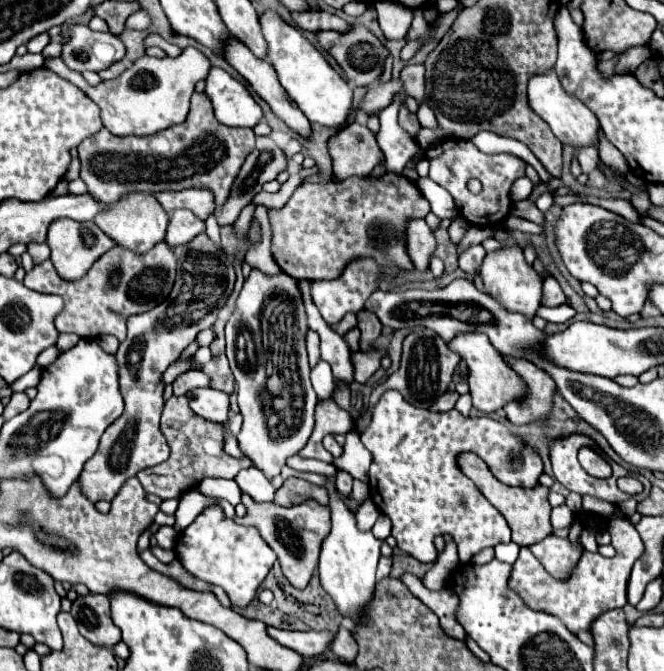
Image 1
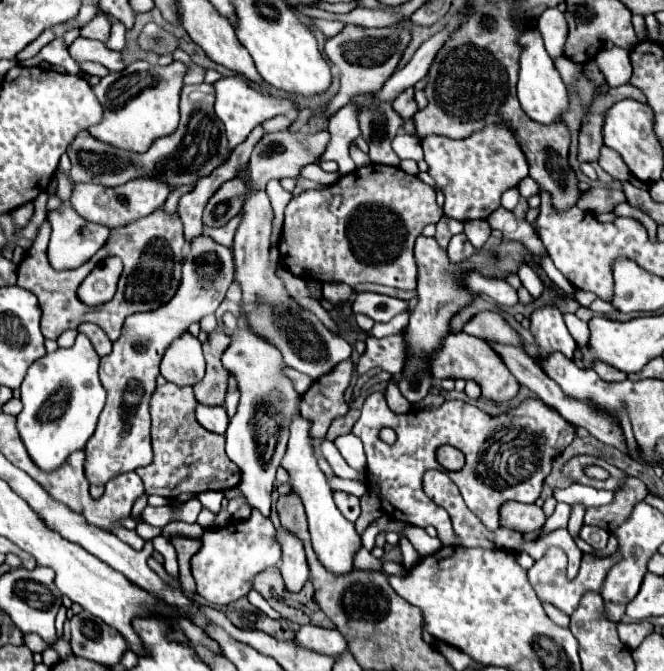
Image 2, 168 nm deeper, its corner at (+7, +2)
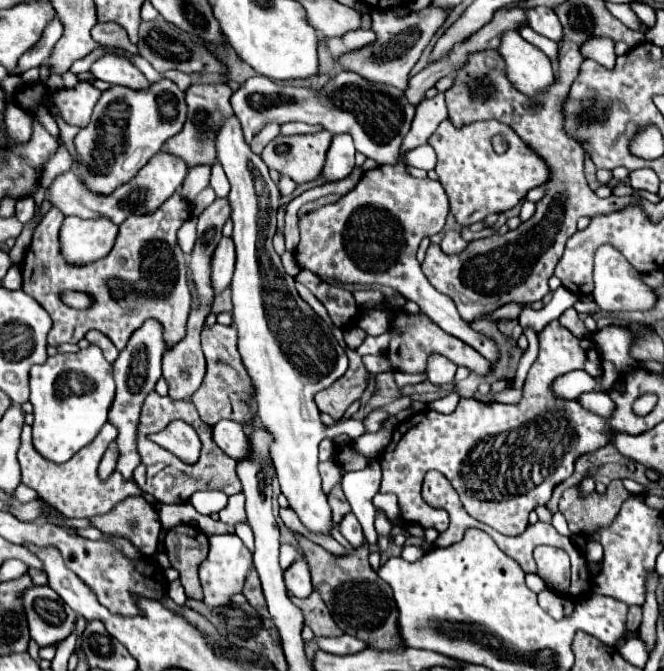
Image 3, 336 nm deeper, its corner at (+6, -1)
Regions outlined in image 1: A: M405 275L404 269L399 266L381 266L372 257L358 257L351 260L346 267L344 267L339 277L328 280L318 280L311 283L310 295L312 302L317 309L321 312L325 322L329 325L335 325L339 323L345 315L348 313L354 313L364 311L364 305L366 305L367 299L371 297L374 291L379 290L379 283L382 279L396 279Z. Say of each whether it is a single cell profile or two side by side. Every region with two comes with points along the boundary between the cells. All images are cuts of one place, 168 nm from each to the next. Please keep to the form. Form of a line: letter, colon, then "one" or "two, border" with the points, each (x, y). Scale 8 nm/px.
A: one

